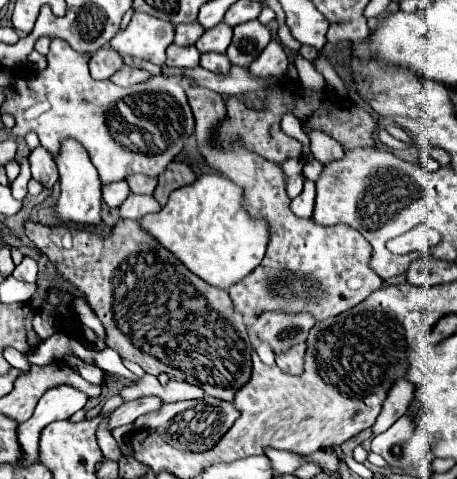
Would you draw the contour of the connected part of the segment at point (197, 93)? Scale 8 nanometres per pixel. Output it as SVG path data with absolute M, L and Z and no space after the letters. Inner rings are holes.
M189 86L187 98L195 114L195 138L203 158L211 168L221 170L227 178L241 186L245 192L245 210L253 216L265 218L271 226L271 240L261 266L243 282L229 288L229 296L237 306L237 312L245 318L253 318L253 314L257 316L267 310L301 310L311 312L319 322L357 306L381 288L383 280L369 268L373 252L371 244L355 228L349 228L347 224L319 226L313 224L311 218L295 216L289 208L289 196L285 194L285 174L275 162L263 160L239 144L235 144L229 152L209 144L211 126L219 124L227 114L221 94L201 86Z

